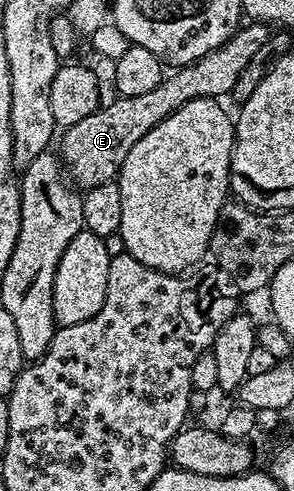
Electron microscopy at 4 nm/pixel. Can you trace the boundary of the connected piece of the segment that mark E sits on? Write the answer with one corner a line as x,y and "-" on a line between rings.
251,21
249,25
243,25
239,28
220,48
208,52
208,56
200,56
200,60
196,60
192,64
171,69
163,77
162,82
156,84
156,88
152,88
152,92
131,98
115,97
116,100
111,106
103,104
98,107
96,112
92,112
92,116
84,116
84,120
80,120
80,124
65,127
60,134
60,142
62,138
60,161
71,183
75,187
87,191
96,188
96,184
115,181
128,152
132,152
133,146
139,140
144,140
144,136
148,136
148,132
152,132
152,128
156,128
156,124
160,124
160,120
172,116
172,112
176,112
184,104
188,104
188,100
196,100
197,98
222,100
230,96
236,80
239,80
240,74
244,68
248,67
248,62
252,60
252,56
255,56
256,52
267,43
272,33
271,27
267,23

